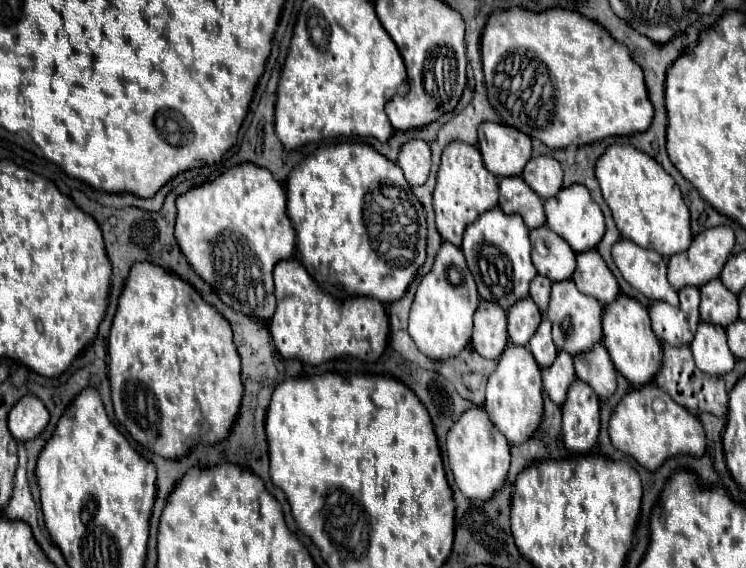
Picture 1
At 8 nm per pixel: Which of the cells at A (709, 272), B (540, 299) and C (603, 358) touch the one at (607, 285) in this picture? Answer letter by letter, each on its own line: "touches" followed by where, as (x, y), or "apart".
A: apart
B: apart
C: apart

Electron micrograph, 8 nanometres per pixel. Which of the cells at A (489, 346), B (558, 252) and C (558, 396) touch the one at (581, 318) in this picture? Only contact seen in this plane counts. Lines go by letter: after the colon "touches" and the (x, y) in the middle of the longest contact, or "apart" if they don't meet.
A: apart
B: touches (561, 280)
C: touches (566, 352)

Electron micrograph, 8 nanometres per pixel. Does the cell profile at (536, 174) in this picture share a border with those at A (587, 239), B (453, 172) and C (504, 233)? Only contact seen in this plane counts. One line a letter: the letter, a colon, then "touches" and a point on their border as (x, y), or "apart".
A: touches (554, 194)
B: apart
C: apart

